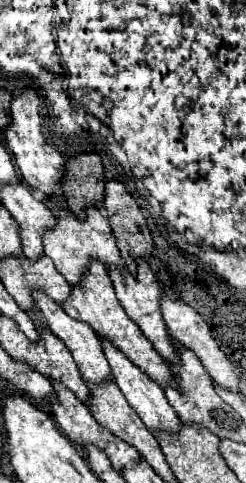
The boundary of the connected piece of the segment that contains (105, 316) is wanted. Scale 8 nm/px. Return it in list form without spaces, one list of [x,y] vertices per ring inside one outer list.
[[[96,262],[96,266],[88,266],[88,274],[84,276],[84,282],[80,282],[80,286],[72,288],[72,294],[64,302],[62,308],[66,310],[68,316],[90,324],[92,330],[100,338],[108,338],[126,358],[130,358],[130,362],[134,362],[154,382],[178,386],[178,382],[176,382],[170,366],[160,358],[160,354],[154,350],[154,346],[150,344],[150,340],[140,332],[140,328],[126,316],[120,300],[114,294],[114,286],[112,286],[112,280],[108,276],[108,270],[104,270],[104,266],[100,266],[100,262]]]

